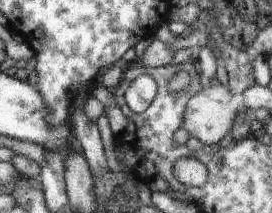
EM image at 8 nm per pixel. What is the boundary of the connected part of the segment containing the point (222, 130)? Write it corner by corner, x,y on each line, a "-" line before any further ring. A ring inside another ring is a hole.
211,85
207,88
201,87
201,90
189,98
187,112
182,127
189,132
193,138
197,138
203,144
219,144
231,130
235,114
229,110
229,90
225,85

